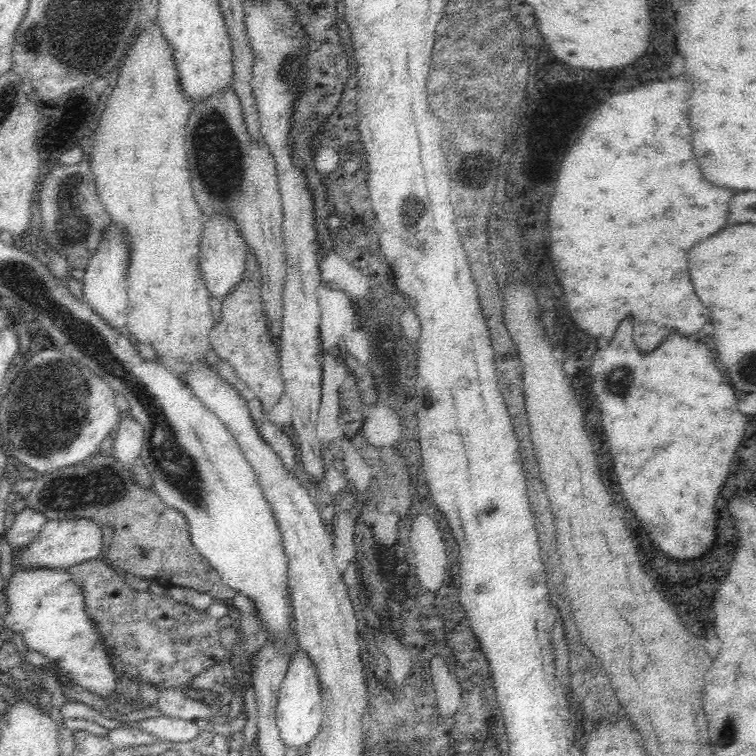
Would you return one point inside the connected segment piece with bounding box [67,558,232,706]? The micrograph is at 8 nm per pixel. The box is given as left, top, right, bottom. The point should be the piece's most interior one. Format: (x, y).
(151, 639)

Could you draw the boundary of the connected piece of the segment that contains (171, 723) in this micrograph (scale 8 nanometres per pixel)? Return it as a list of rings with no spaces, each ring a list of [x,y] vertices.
[[[166,716],[134,721],[130,724],[160,738],[162,742],[186,743],[197,738],[199,734],[196,722]]]

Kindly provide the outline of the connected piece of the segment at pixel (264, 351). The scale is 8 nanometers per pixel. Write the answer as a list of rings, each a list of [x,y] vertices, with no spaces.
[[[247,254],[246,272],[233,293],[221,302],[219,321],[209,332],[209,343],[220,362],[227,362],[235,375],[258,397],[261,408],[268,414],[285,390],[280,370],[278,345],[270,341],[266,316],[260,304],[260,270],[254,255]]]

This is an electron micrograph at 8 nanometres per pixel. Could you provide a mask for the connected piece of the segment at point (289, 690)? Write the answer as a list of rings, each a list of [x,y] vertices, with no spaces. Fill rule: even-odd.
[[[304,651],[295,652],[280,688],[277,705],[277,725],[279,735],[288,748],[296,748],[297,753],[304,753],[314,737],[319,733],[323,719],[322,690],[315,674],[314,666]]]

